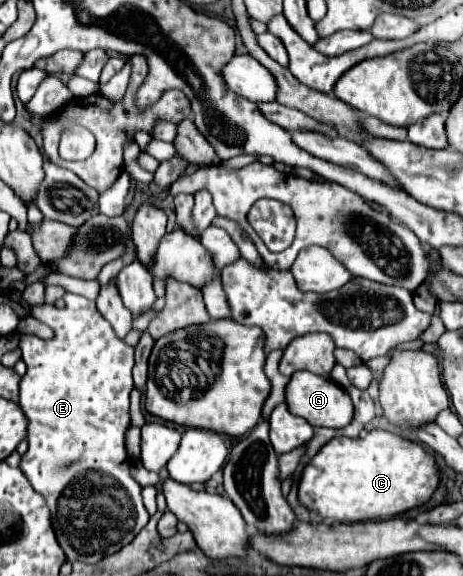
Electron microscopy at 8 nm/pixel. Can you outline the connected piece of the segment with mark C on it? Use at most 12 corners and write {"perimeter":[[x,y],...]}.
{"perimeter":[[386,430],[338,436],[298,500],[338,522],[394,518],[438,488],[434,458]]}

